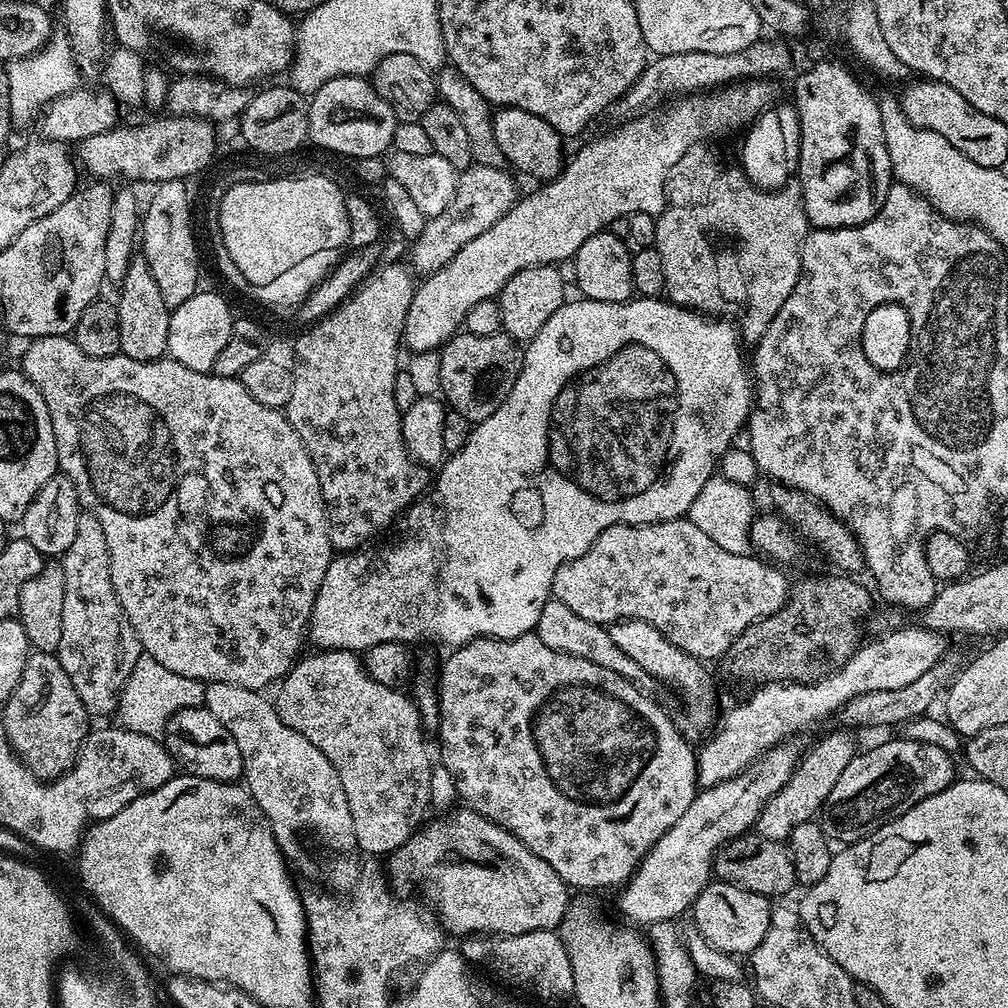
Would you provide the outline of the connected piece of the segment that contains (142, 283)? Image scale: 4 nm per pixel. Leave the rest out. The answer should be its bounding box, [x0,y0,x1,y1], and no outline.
[118,258,170,360]

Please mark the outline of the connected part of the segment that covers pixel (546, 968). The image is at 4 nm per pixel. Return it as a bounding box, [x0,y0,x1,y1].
[458,929,573,998]

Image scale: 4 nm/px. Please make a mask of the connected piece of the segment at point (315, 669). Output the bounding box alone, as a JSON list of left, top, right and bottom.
[274,648,430,856]

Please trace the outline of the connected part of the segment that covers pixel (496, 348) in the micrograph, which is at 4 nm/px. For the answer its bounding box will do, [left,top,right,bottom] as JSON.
[438,331,524,422]

